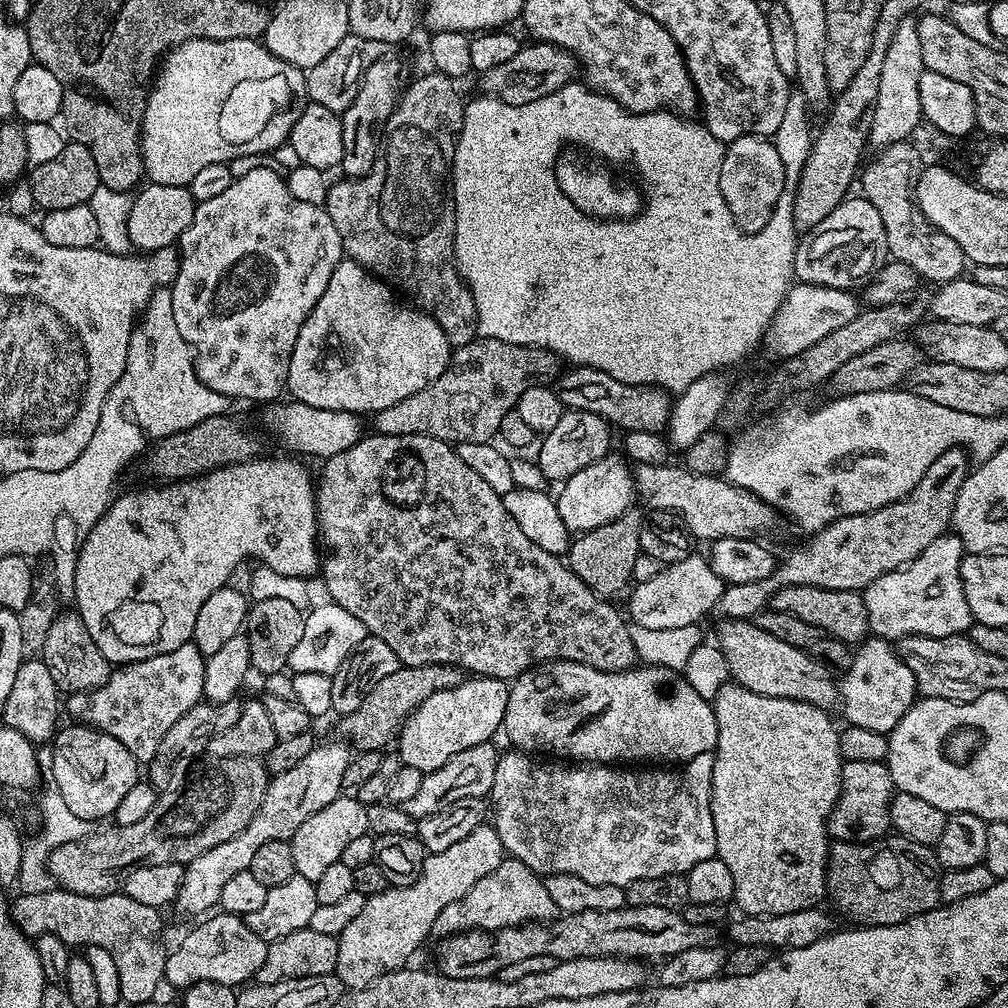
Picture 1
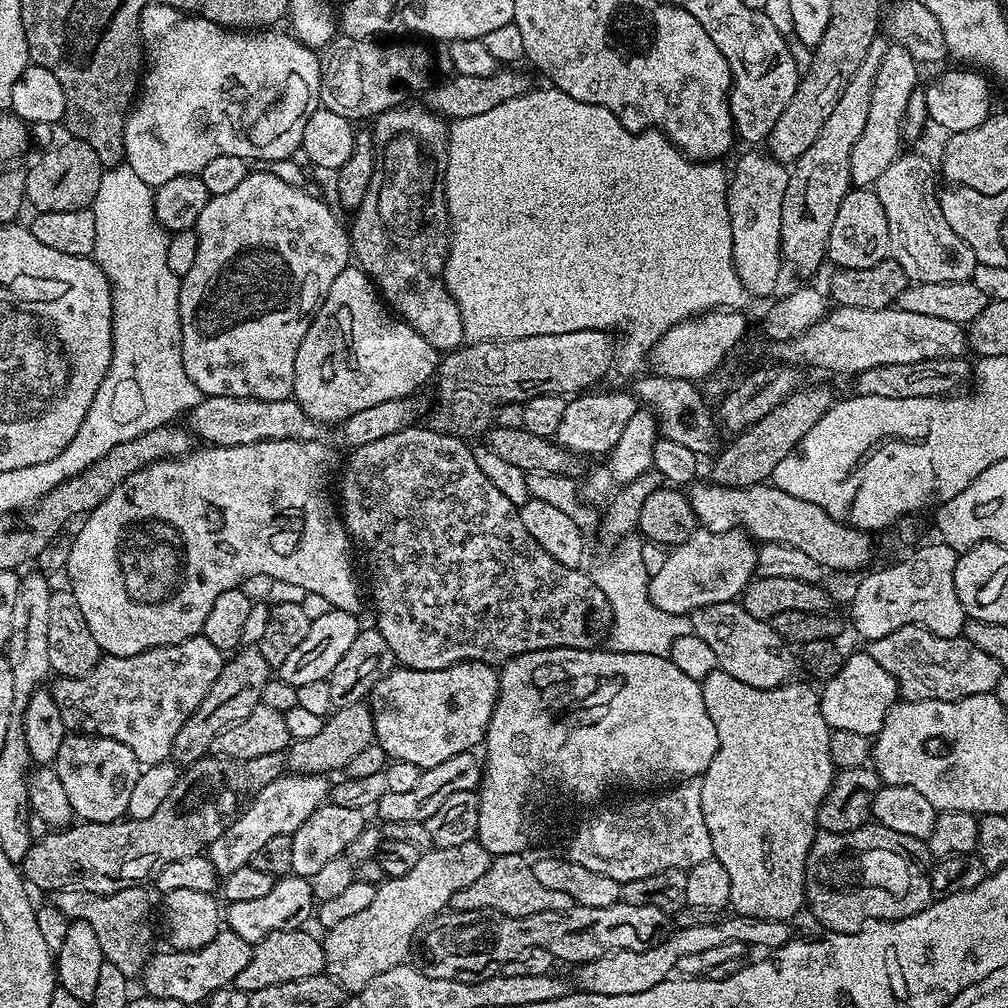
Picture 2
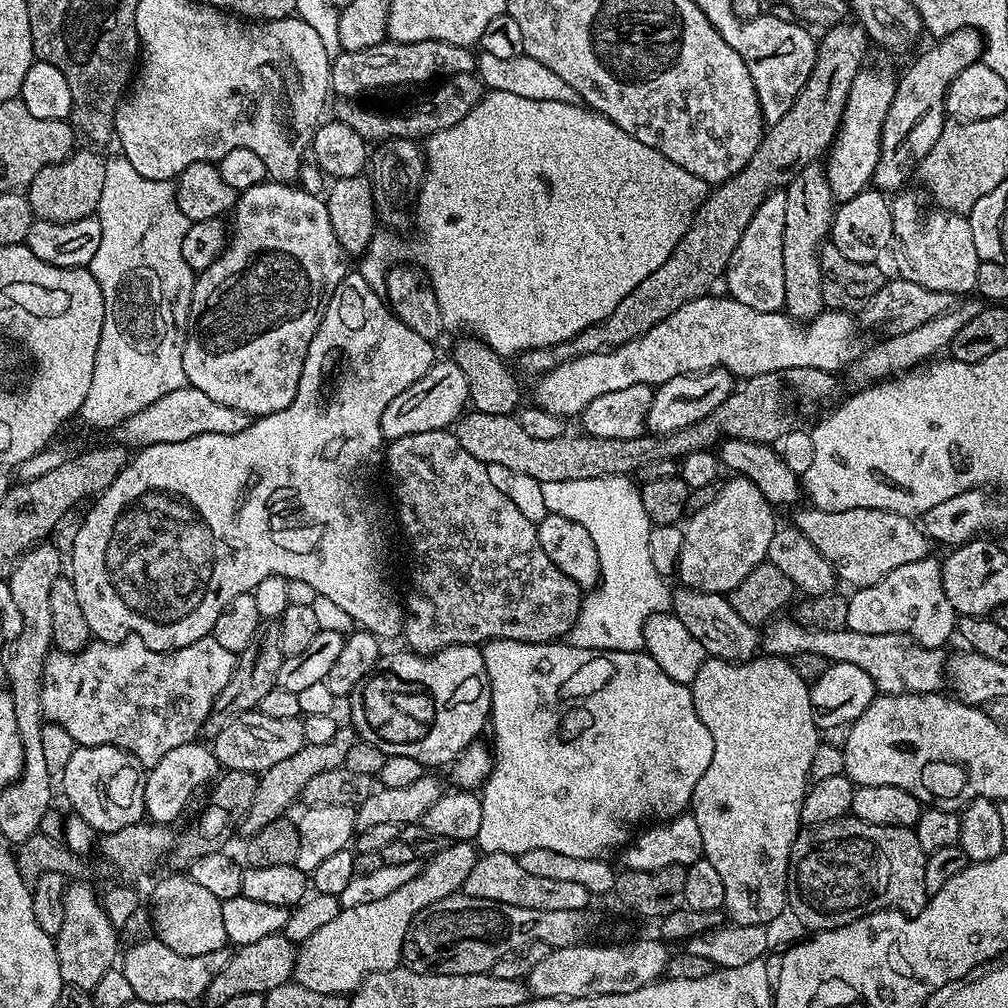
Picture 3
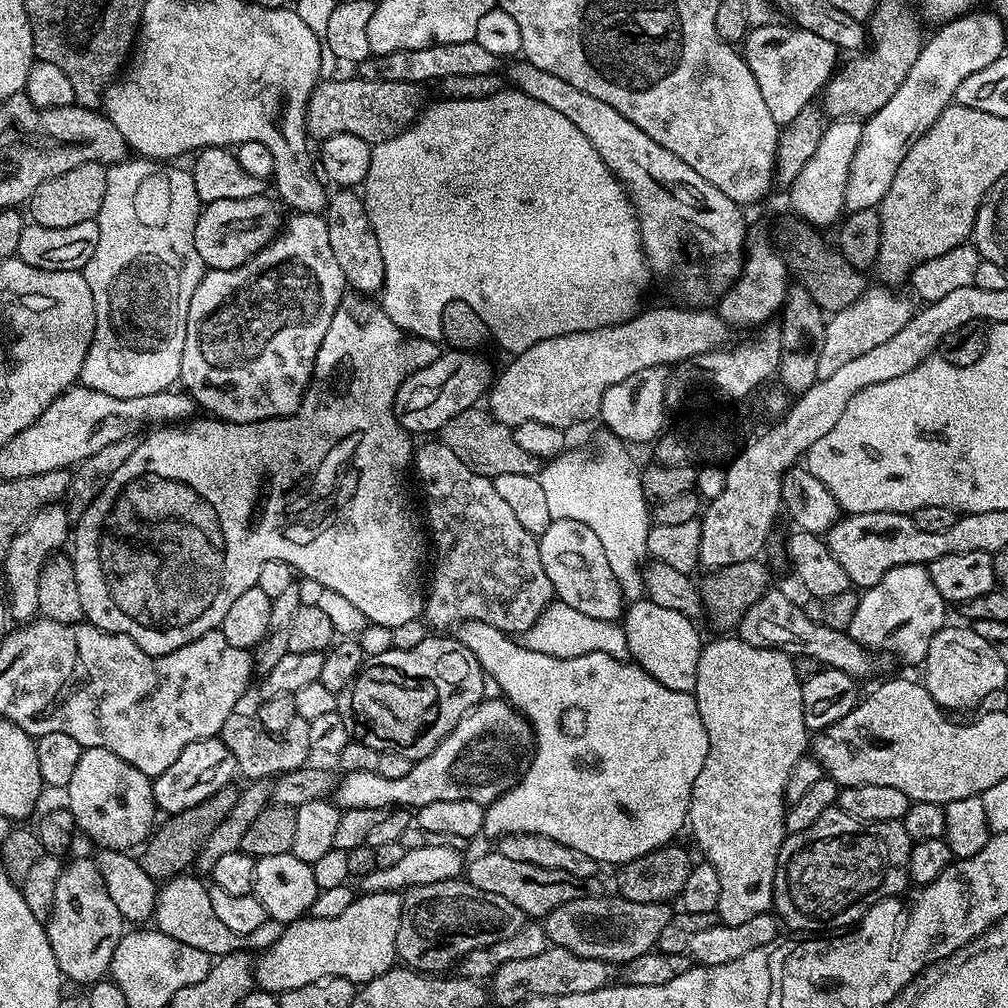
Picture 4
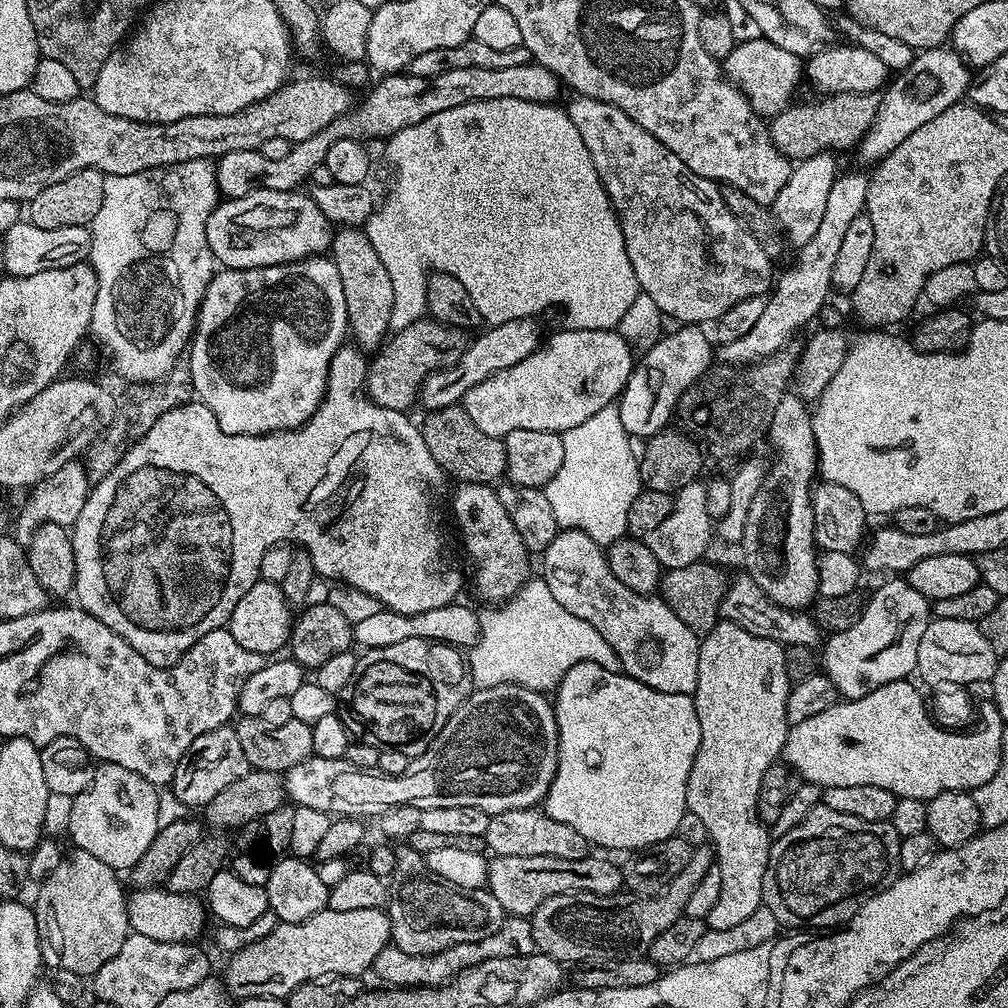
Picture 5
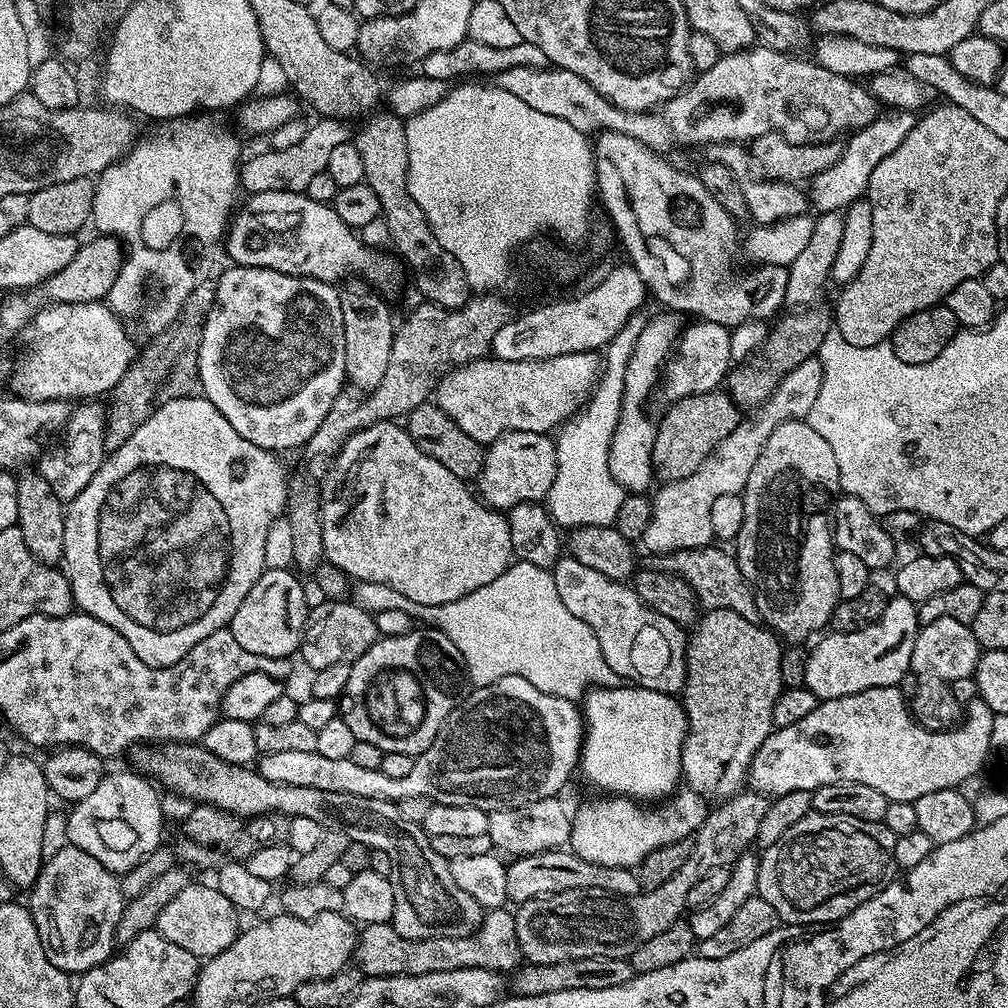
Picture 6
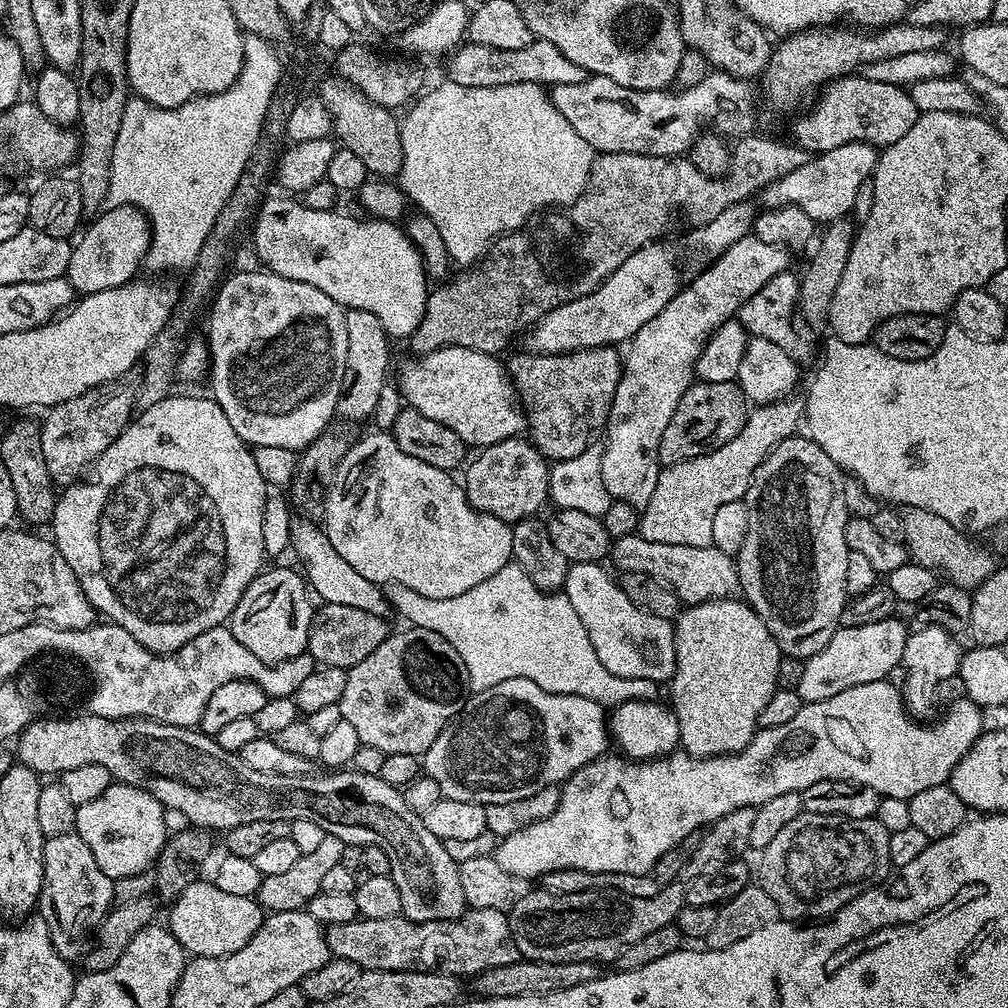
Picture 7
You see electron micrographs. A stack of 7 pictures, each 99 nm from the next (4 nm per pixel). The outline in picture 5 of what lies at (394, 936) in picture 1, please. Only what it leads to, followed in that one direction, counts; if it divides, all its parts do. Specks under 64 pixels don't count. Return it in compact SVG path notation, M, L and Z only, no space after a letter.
M328 907L322 909L320 913L314 914L310 918L306 918L302 922L294 922L293 924L277 923L274 930L270 931L270 934L264 938L259 938L256 942L250 942L244 949L240 949L237 952L231 953L227 957L228 969L222 973L222 979L225 988L228 990L229 996L235 998L237 1001L245 1000L251 996L279 996L281 998L287 998L287 996L293 992L298 986L302 986L302 982L310 982L311 980L317 980L323 976L354 976L357 978L363 977L363 972L366 973L371 969L372 964L378 958L378 954L382 954L382 950L389 947L392 939L392 923L388 917L387 911L383 907L377 907L372 909L362 910L349 910L349 911L337 911Z

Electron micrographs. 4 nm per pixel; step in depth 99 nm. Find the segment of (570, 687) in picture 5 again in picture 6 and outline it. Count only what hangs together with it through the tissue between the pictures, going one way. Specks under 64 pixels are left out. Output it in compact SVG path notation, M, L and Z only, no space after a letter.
M596 686L583 697L582 719L584 742L578 768L594 787L605 788L608 791L605 793L620 798L664 798L677 787L676 779L679 781L682 776L680 755L688 732L688 719L683 703L675 695L639 686Z

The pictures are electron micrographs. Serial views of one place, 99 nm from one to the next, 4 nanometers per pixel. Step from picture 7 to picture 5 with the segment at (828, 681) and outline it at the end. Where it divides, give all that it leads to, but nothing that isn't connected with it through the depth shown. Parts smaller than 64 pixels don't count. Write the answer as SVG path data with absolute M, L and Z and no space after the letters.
M888 578L884 585L866 600L866 615L850 630L831 633L823 641L823 675L834 682L843 699L857 700L874 694L878 686L909 679L916 672L918 642L926 634L930 619L930 601L904 578Z

